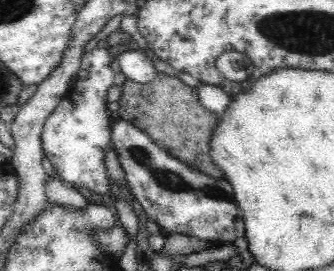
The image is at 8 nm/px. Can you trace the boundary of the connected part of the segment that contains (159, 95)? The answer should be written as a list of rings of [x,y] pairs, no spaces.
[[[156,72],[155,80],[147,84],[138,84],[128,80],[121,86],[123,95],[115,106],[118,117],[139,128],[173,158],[187,163],[211,178],[224,178],[221,170],[210,155],[210,142],[220,118],[207,110],[199,100],[195,89],[183,84],[178,78]]]

